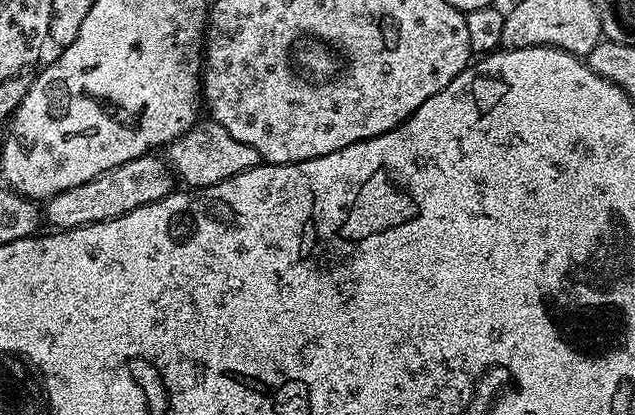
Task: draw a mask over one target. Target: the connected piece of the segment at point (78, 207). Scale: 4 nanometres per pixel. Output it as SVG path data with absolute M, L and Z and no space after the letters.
M161 155L136 157L127 163L119 163L119 167L111 167L111 171L103 171L103 175L95 175L87 183L79 183L79 187L71 187L67 191L59 191L59 195L48 198L43 205L44 220L50 221L54 230L78 229L80 225L103 223L107 219L115 219L119 215L127 215L135 211L135 207L147 207L169 193L174 192L175 174L169 167L168 160Z

